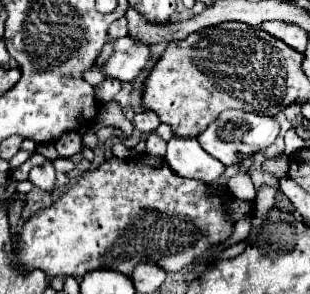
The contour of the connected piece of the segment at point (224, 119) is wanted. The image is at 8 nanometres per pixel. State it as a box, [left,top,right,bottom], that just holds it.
[197,109,279,167]

